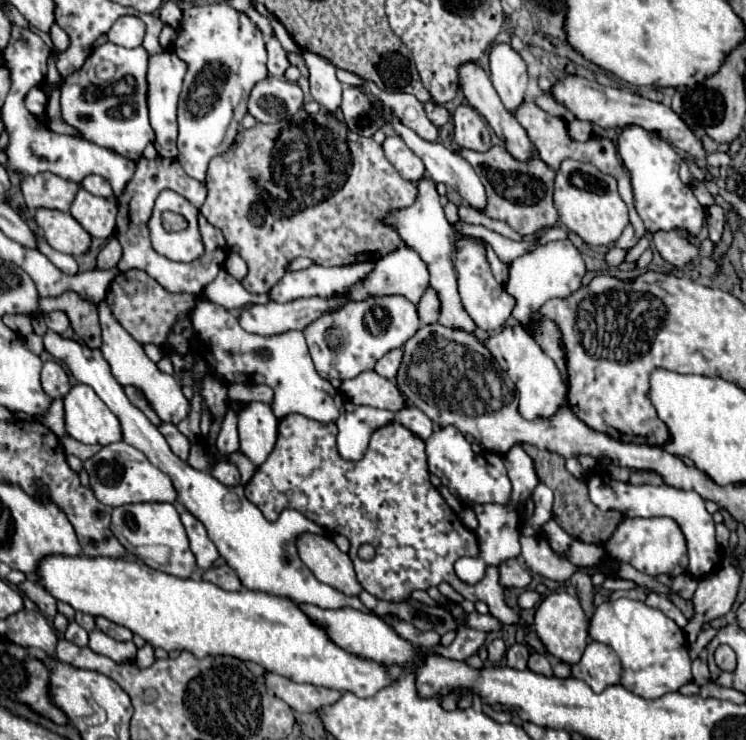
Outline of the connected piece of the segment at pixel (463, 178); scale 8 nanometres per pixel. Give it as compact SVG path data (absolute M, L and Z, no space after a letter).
M385 111L385 115L387 115L387 123L401 135L401 139L407 143L407 147L415 153L415 155L419 155L421 159L423 159L423 163L425 163L425 169L427 169L427 175L429 177L433 177L433 181L437 181L437 183L445 183L445 185L449 185L451 189L455 189L455 191L459 191L459 195L473 207L473 209L477 209L477 211L481 211L481 213L485 213L485 207L487 207L487 195L485 195L485 187L483 187L483 183L481 183L481 179L477 177L477 173L473 171L473 167L459 155L459 153L455 153L455 151L449 151L449 149L445 149L441 143L429 143L429 141L423 141L415 131L411 131L409 127L405 127L403 123L399 123L399 121L395 121L393 119L393 115L389 113L389 111Z

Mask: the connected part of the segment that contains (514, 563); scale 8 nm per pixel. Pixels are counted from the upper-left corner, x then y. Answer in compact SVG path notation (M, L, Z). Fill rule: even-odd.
M515 557L499 565L499 581L503 587L527 587L531 583L531 571Z

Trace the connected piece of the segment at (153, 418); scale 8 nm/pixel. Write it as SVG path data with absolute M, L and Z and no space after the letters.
M125 387L125 395L129 397L129 401L137 407L137 409L141 409L145 415L147 415L147 419L153 423L153 425L161 425L161 419L155 415L155 411L149 407L149 403L147 403L147 399L145 399L145 395L141 395L141 391L137 391L135 387Z

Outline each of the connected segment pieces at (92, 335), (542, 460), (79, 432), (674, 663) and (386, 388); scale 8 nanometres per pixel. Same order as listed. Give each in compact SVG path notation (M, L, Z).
M67 291L57 299L41 299L41 313L47 315L51 311L67 313L71 327L81 337L81 341L91 349L99 349L101 327L99 327L99 315L95 303L79 297L73 291Z
M525 443L523 447L529 453L529 457L535 461L535 471L537 471L539 481L543 481L553 491L553 495L555 495L553 519L557 521L557 525L561 529L565 529L569 535L573 535L575 539L579 539L579 541L595 543L595 545L605 545L611 539L611 535L617 529L617 525L623 521L623 513L619 513L619 511L605 511L605 513L599 511L589 501L585 481L573 477L565 469L565 457L561 457L561 455L557 455L553 451L547 451L547 449L537 449L531 443Z
M75 385L65 395L65 431L87 445L111 445L123 439L117 415L89 385Z
M615 599L601 603L589 625L593 641L609 645L623 665L621 685L631 693L645 699L659 699L665 693L679 691L685 683L691 683L691 657L687 651L687 637L673 619L663 611L647 607L633 599Z
M365 371L353 379L343 381L341 391L355 405L369 405L389 411L397 411L403 407L403 397L397 385L377 375L375 371Z

